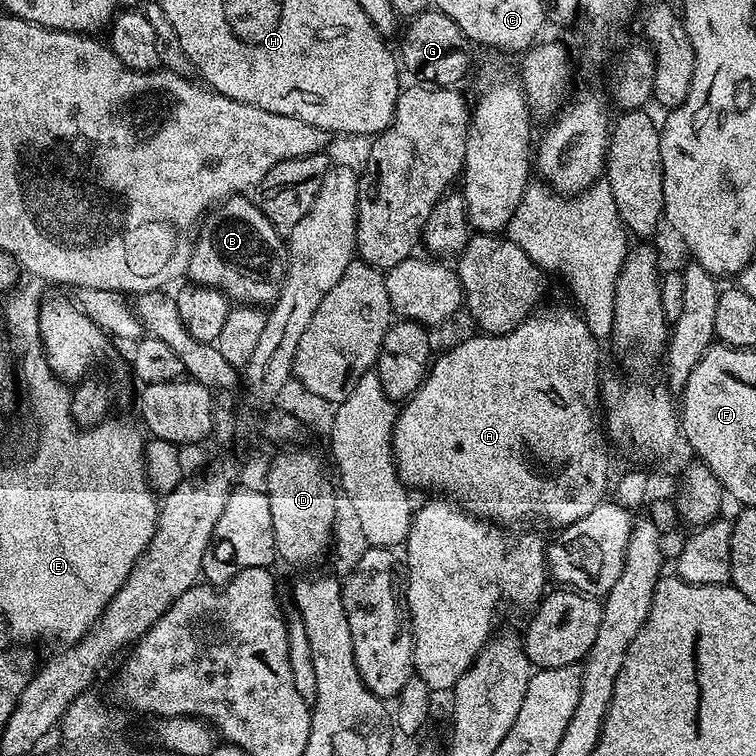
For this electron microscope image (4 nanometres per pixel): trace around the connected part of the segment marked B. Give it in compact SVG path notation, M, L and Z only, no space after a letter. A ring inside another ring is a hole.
M244 194L230 196L205 215L194 240L186 276L191 283L217 288L237 305L268 306L284 287L288 249L285 237L262 214L259 203L248 198Z

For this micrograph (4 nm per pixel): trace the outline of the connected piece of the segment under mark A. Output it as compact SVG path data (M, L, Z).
M560 308L556 312L556 316L536 316L537 314L529 315L527 320L522 321L517 328L513 328L510 332L505 332L502 336L493 336L491 334L475 334L469 340L464 340L461 344L453 346L449 352L444 352L440 357L438 355L427 369L427 375L420 384L420 388L407 400L403 401L402 407L396 413L396 425L392 431L392 456L396 459L396 472L400 475L400 481L409 489L415 488L433 488L433 493L443 494L445 497L451 498L458 502L459 507L465 512L479 516L497 526L509 526L508 524L524 524L520 526L528 526L531 520L545 520L548 524L553 524L553 529L559 530L566 528L568 525L578 522L578 518L586 518L586 514L590 514L590 510L594 510L599 504L605 503L606 496L604 491L609 491L610 480L608 484L608 448L610 449L609 441L606 439L606 429L602 423L602 401L600 398L600 385L602 383L602 371L600 372L600 346L601 341L590 332L589 326L584 321L584 317L579 311L567 312L566 309Z

